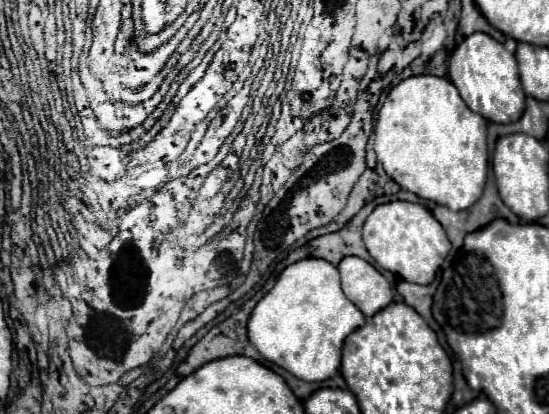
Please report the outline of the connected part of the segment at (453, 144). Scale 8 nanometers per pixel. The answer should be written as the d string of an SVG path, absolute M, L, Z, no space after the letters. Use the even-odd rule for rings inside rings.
M410 76L390 90L386 102L378 112L374 126L374 150L386 174L404 190L420 198L434 200L450 210L470 208L484 190L488 174L488 148L486 148L488 122L472 112L460 98L456 86L448 78L438 76Z

